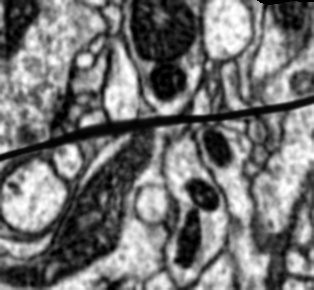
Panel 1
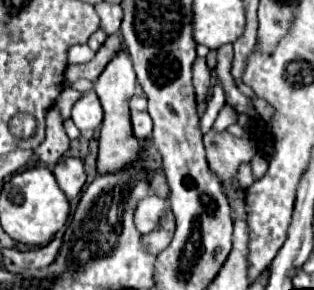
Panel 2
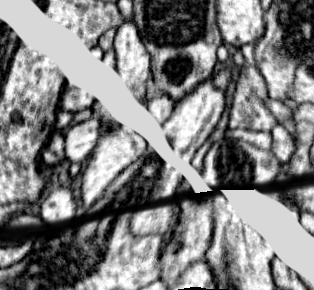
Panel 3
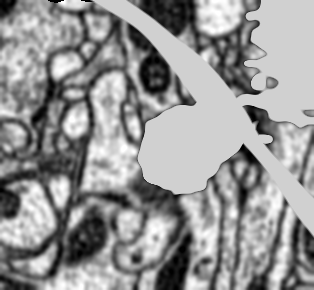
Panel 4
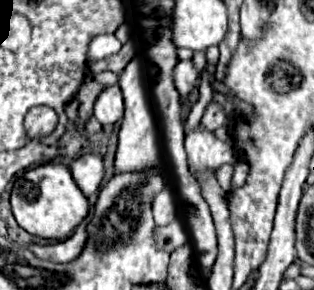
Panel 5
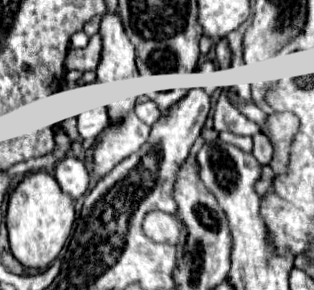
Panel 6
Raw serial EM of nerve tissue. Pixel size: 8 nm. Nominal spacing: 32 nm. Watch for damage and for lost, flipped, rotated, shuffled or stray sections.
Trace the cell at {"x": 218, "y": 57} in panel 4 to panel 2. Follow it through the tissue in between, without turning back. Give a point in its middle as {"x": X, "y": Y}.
{"x": 201, "y": 75}

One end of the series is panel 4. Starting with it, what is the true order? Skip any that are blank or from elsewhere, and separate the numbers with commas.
4, 5, 2, 1, 6, 3

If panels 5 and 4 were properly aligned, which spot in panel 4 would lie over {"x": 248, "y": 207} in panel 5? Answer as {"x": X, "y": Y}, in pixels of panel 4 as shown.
{"x": 258, "y": 208}

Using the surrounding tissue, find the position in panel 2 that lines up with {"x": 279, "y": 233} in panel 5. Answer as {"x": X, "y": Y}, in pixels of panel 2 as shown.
{"x": 294, "y": 228}

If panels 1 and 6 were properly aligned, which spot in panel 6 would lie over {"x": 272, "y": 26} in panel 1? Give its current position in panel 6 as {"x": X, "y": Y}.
{"x": 266, "y": 3}

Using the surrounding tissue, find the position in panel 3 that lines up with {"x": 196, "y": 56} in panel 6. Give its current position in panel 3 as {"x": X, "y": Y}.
{"x": 212, "y": 61}

